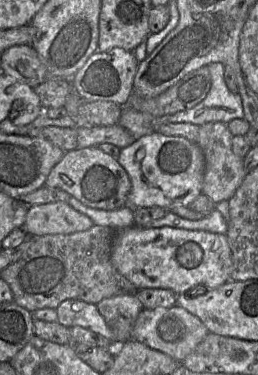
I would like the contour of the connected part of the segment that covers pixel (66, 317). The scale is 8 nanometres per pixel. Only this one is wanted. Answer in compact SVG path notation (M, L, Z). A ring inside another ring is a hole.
M68 299L59 304L56 312L57 322L68 328L80 326L105 337L111 343L115 341L113 332L99 313L96 304Z

